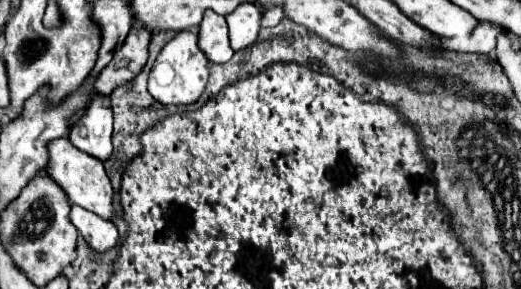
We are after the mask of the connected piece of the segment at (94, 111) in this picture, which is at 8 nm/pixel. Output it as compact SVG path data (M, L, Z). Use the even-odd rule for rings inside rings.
M93 93L91 101L85 107L85 113L73 123L69 131L71 143L105 161L111 157L111 133L113 133L113 109L105 105L109 97Z

